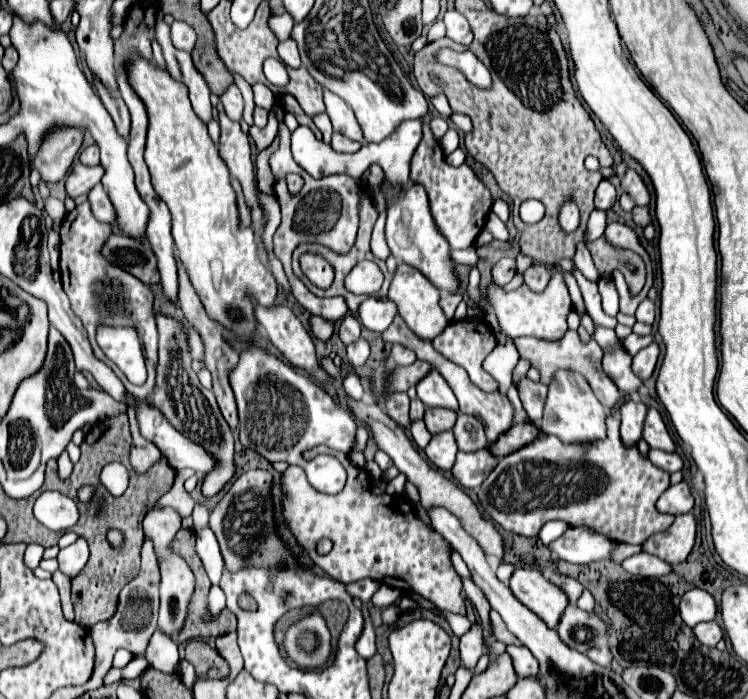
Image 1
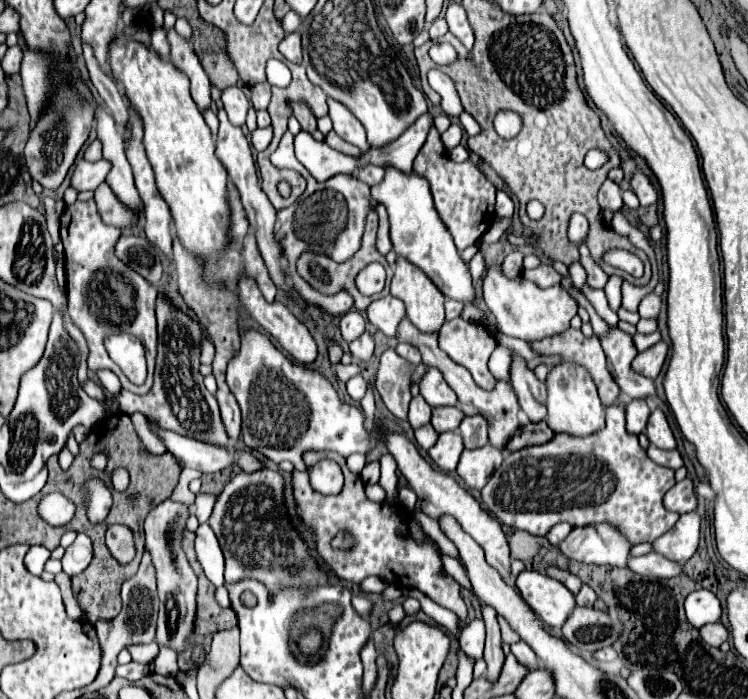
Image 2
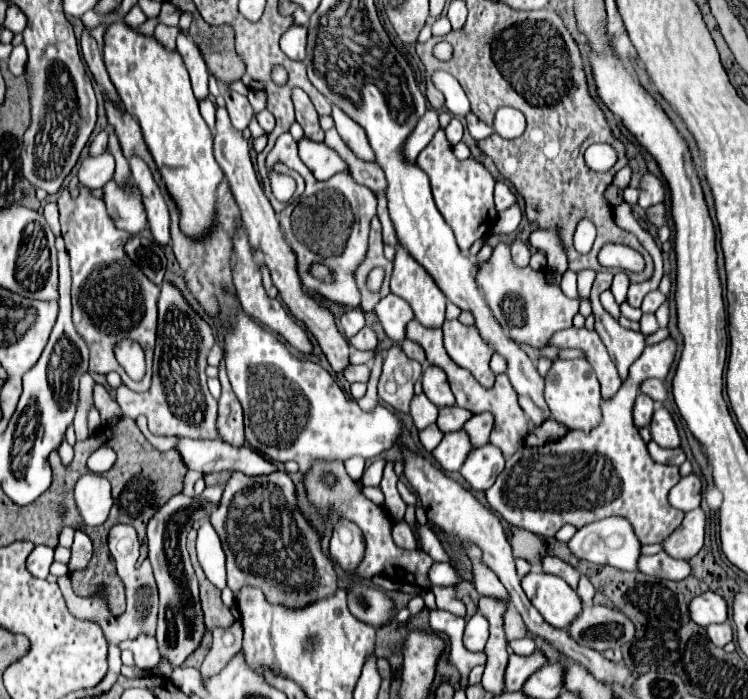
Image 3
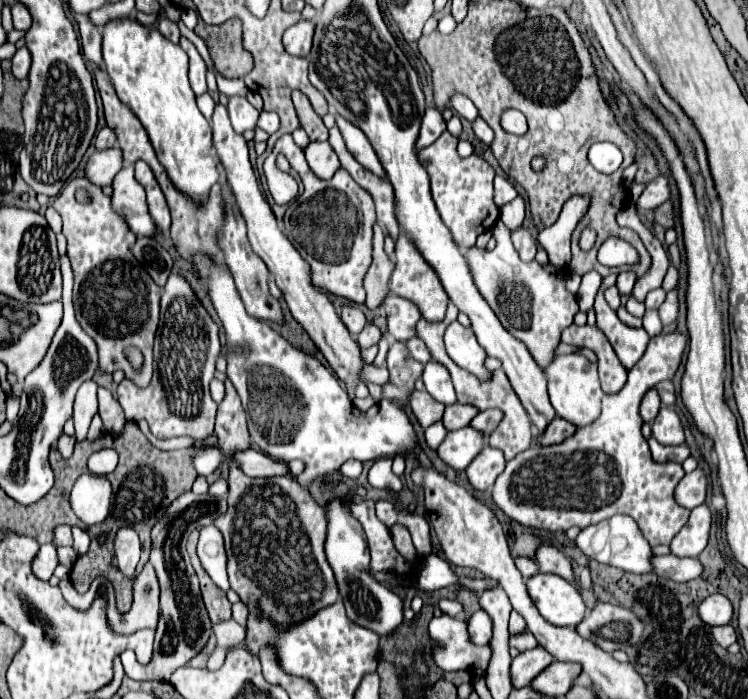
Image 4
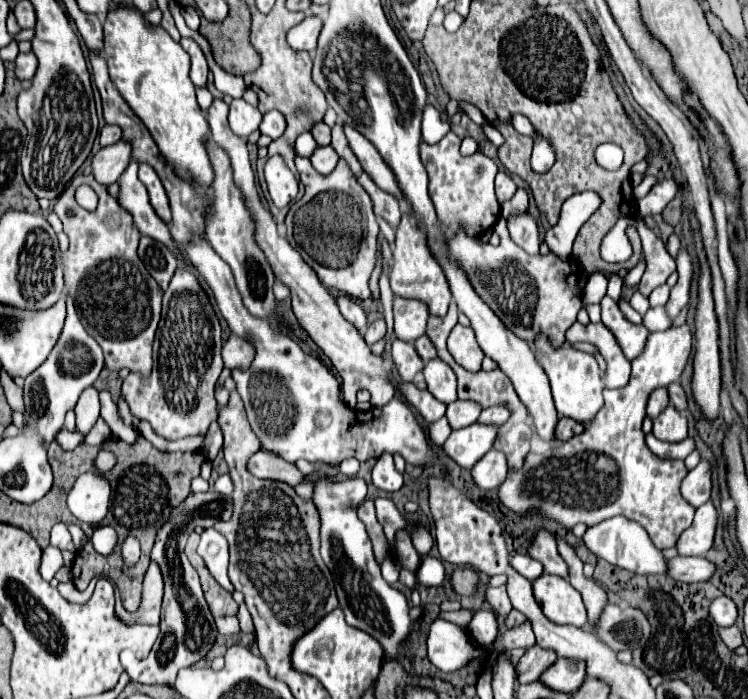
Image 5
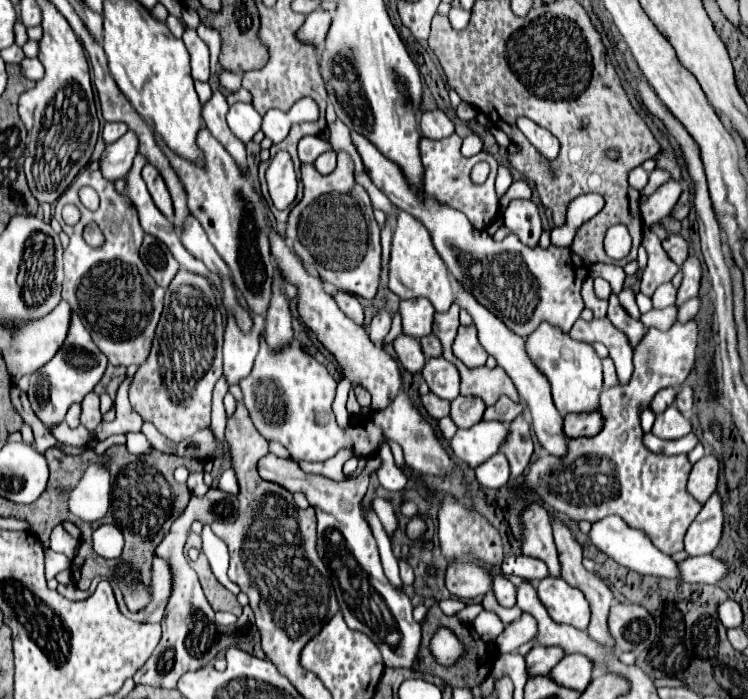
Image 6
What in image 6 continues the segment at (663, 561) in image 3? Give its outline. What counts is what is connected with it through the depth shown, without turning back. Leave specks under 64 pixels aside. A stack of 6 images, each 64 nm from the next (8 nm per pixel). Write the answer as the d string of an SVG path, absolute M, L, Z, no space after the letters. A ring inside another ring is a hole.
M704 554L680 562L680 580L698 582L698 584L718 584L730 574L730 568L724 560Z

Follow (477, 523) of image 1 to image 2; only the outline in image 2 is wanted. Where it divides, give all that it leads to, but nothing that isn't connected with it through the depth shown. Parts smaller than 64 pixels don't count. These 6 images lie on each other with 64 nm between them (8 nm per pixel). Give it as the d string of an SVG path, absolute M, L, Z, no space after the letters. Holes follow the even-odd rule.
M388 432L386 438L384 438L384 442L386 442L390 454L394 456L394 460L398 464L398 470L406 478L408 486L416 492L416 496L418 496L418 500L422 504L422 512L428 514L434 520L440 520L444 514L450 514L452 518L456 518L456 522L462 526L462 530L466 534L470 534L484 548L488 564L494 566L500 572L500 576L504 578L504 582L518 592L516 582L514 582L514 578L510 574L510 564L512 564L510 546L508 546L508 540L506 540L506 536L502 532L500 522L494 516L490 516L488 512L484 512L480 508L480 504L474 500L474 496L468 494L454 478L450 478L444 472L440 472L434 466L430 466L430 462L416 450L416 446L406 436L396 434L396 432Z

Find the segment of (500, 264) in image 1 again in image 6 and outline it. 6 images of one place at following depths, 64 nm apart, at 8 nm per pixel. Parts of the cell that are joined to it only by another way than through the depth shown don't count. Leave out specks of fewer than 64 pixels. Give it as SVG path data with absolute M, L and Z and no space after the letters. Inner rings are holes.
M512 200L504 210L504 224L524 240L524 244L538 244L542 234L542 220L538 206L532 200Z

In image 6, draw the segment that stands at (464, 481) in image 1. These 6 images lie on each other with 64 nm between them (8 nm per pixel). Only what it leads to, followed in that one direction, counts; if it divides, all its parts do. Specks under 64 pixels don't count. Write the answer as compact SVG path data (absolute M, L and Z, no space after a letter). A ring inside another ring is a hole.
M500 452L492 460L486 460L480 468L476 468L476 478L484 488L502 488L510 480L510 464L506 456Z

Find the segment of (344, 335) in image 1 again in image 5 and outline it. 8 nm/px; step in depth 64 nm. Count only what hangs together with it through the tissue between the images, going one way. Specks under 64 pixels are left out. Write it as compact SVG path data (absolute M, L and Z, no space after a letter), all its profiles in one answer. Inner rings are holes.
M338 296L336 302L338 302L338 308L340 308L342 316L346 316L348 322L352 322L360 332L364 332L364 328L366 328L366 314L364 314L364 310L348 296Z

